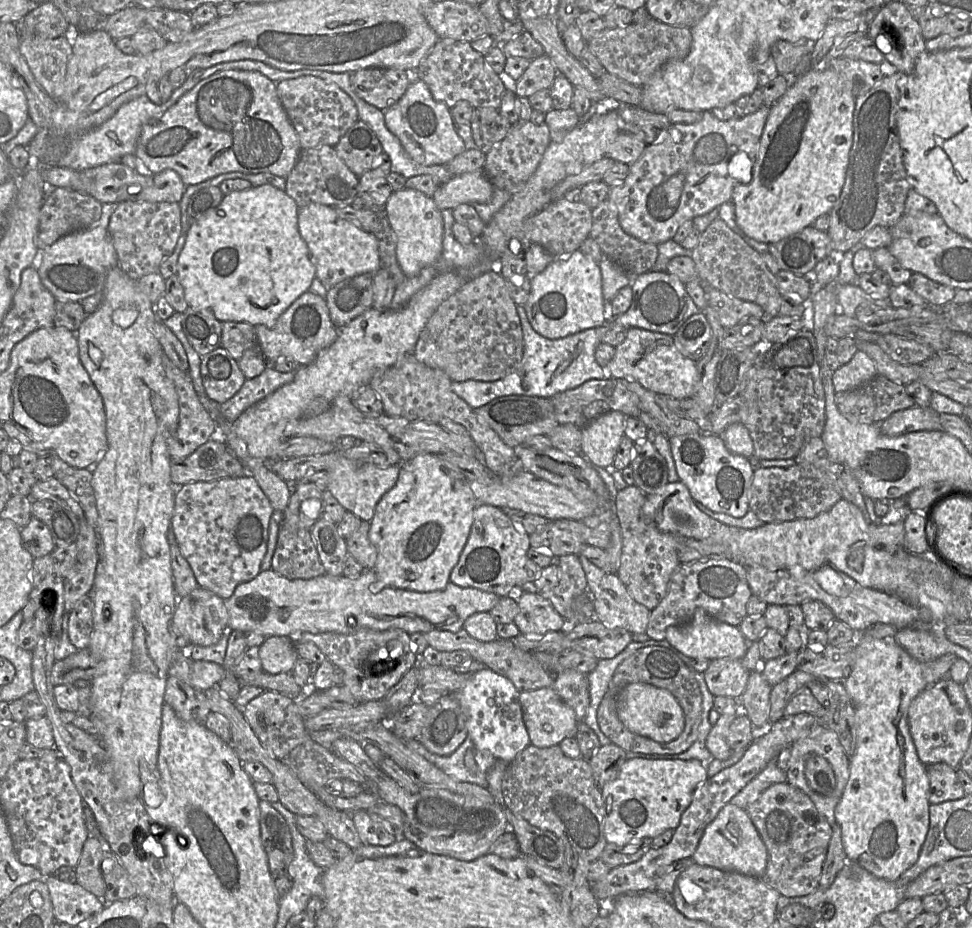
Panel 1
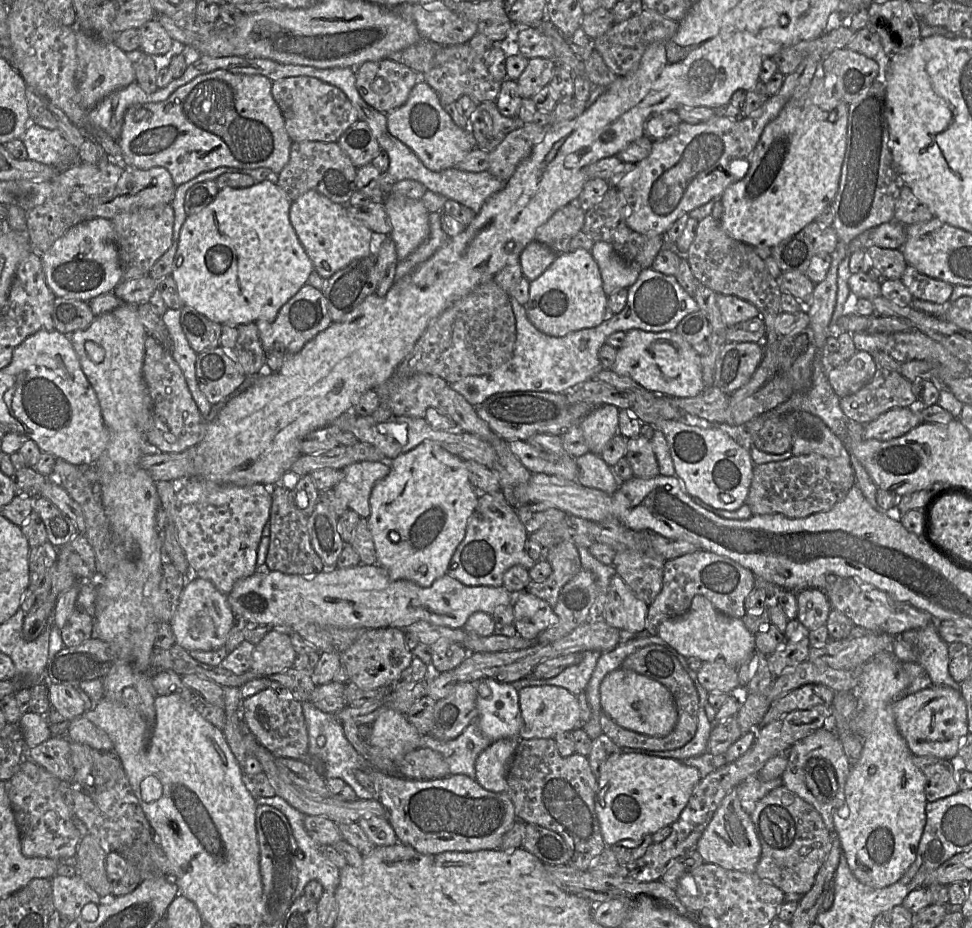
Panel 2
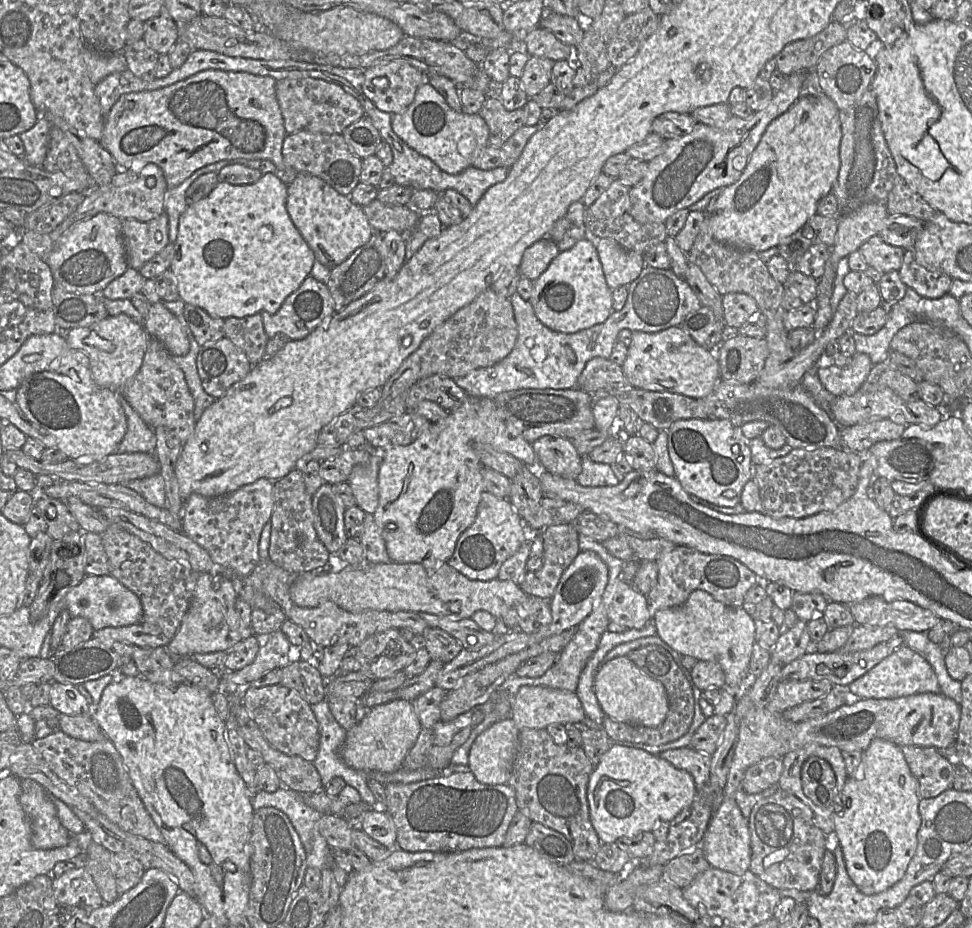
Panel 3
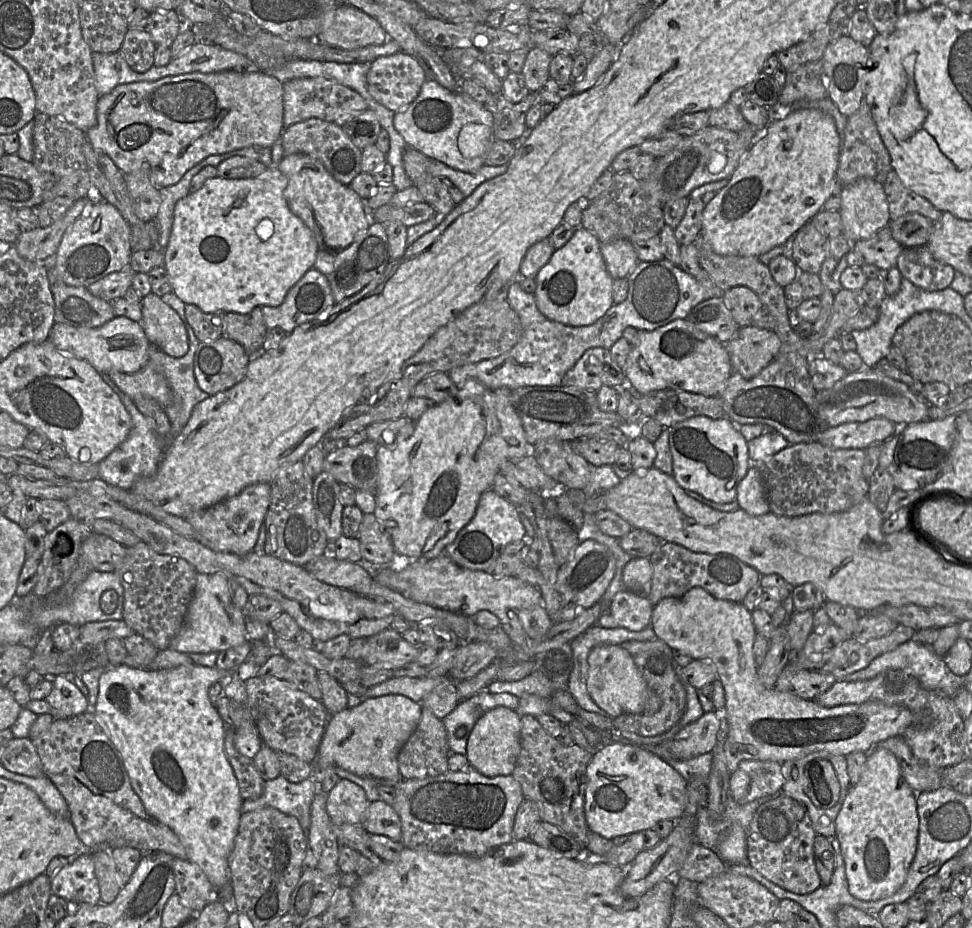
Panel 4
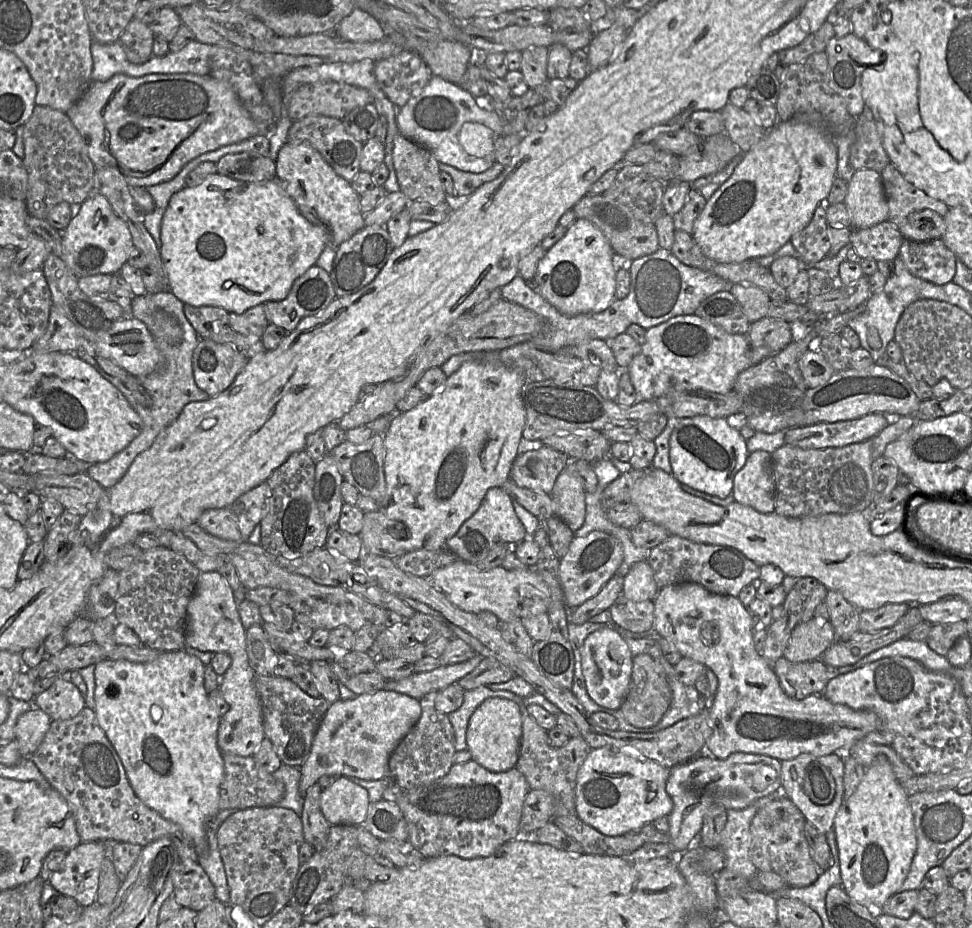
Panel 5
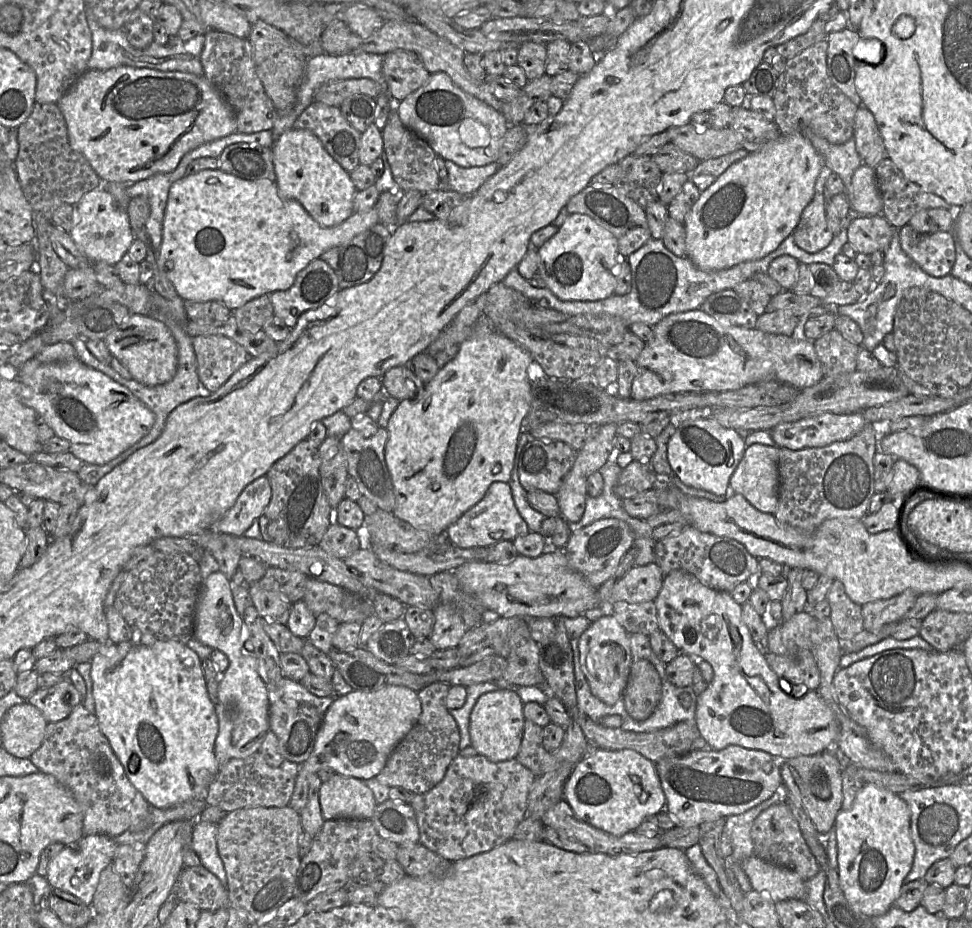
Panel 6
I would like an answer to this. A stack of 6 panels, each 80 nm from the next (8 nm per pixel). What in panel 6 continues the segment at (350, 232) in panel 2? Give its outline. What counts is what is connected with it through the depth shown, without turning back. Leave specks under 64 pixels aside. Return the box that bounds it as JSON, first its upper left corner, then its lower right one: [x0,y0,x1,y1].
[271,128,357,227]

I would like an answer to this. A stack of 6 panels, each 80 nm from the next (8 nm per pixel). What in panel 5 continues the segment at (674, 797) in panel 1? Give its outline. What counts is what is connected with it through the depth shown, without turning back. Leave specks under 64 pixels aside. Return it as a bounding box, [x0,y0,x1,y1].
[575,747,672,836]

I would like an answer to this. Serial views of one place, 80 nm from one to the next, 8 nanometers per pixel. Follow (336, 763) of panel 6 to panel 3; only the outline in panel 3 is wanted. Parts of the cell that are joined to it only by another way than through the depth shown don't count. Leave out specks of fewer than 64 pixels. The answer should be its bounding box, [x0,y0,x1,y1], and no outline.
[341,699,422,773]

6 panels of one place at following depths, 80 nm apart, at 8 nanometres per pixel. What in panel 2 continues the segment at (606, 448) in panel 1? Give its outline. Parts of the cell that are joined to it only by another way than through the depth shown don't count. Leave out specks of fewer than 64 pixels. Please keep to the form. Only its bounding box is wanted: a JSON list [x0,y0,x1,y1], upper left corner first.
[580,404,619,456]

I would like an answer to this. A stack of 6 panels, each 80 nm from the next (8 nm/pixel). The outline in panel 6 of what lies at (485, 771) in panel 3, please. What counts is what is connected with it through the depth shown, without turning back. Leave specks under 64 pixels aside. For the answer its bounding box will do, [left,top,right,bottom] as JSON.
[470,688,525,763]

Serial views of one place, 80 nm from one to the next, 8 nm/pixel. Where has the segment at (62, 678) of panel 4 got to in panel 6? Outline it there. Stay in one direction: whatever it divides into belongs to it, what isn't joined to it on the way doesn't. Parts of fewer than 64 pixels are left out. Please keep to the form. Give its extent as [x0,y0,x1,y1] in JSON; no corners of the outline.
[26,679,82,723]

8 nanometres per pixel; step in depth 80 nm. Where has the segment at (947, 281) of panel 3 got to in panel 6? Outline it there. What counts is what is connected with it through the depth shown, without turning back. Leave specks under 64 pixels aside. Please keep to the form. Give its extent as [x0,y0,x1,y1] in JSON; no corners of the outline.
[899,224,956,277]

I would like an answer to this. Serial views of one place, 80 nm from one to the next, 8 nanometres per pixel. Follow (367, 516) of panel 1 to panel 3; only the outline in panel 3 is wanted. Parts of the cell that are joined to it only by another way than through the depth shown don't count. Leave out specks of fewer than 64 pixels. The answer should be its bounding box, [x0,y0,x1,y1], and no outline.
[346,455,382,514]

